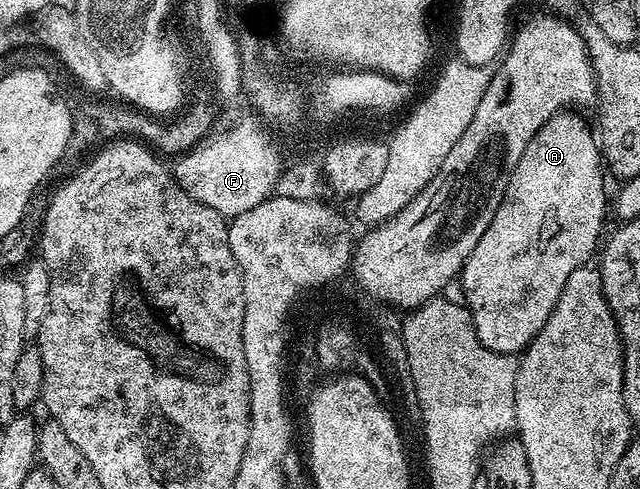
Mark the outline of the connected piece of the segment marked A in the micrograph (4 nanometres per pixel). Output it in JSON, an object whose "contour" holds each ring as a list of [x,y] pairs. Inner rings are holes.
{"contour":[[[573,110],[559,112],[531,138],[527,150],[523,150],[523,158],[519,158],[519,166],[511,174],[511,182],[507,182],[503,202],[495,210],[491,226],[483,230],[483,238],[479,238],[475,250],[471,250],[471,258],[461,268],[459,285],[473,317],[473,328],[479,342],[493,352],[524,353],[539,330],[543,330],[547,318],[551,318],[555,302],[559,302],[559,294],[567,286],[567,278],[577,268],[586,267],[598,251],[603,236],[601,227],[605,224],[606,173],[598,137],[581,116],[584,115]]]}

